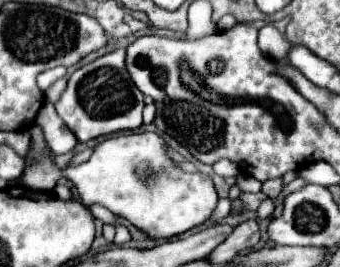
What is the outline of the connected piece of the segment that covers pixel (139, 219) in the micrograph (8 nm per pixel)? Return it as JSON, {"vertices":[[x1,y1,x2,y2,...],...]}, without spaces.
{"vertices":[[129,133,129,135,115,135,95,145,89,161,67,167,61,171,65,179,69,179,75,187,79,187,79,197,85,207,99,203,113,211,115,215,125,217,131,225,143,231,149,239,169,239,173,235,181,235,201,223,205,223,217,205,217,191,213,181,203,173,187,173,171,165,171,157,167,155,167,141,159,133]]}

